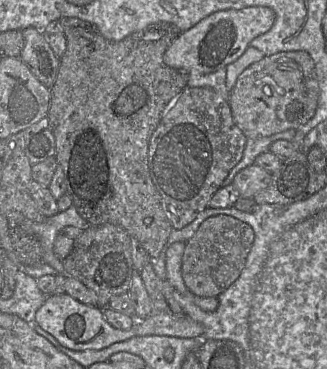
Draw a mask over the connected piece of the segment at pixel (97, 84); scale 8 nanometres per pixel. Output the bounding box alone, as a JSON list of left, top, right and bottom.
[46,17,188,260]

